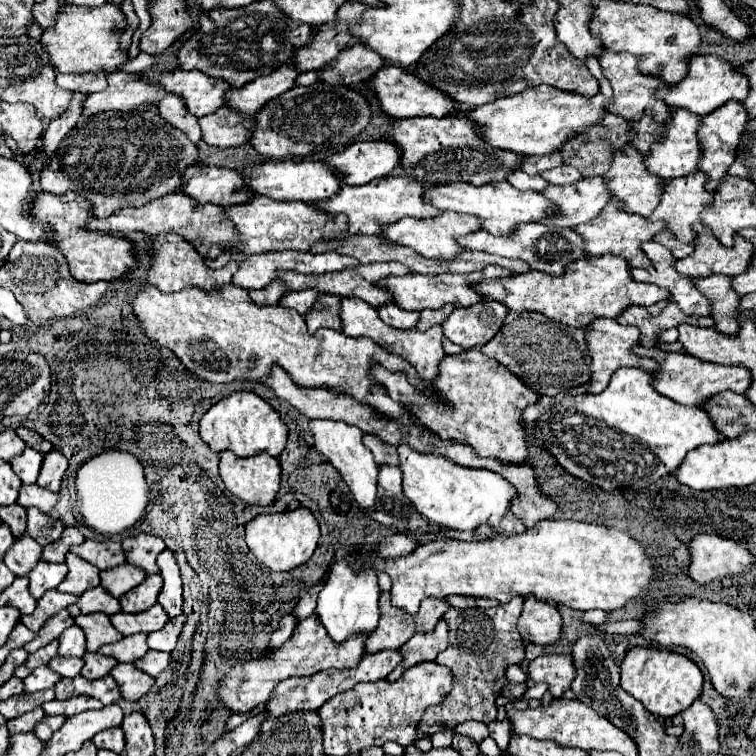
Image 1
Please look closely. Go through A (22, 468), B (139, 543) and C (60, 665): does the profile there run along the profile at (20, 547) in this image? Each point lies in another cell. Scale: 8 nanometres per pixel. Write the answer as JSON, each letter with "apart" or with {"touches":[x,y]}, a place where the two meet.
{"A":"apart","B":"apart","C":"apart"}

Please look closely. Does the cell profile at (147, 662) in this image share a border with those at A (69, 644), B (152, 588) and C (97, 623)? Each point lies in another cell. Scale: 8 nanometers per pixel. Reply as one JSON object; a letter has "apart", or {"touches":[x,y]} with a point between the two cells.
{"A":"apart","B":"apart","C":"apart"}

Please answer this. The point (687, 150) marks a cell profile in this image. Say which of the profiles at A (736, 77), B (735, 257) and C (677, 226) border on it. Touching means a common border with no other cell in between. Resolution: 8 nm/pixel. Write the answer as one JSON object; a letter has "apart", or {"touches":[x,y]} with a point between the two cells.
{"A":{"touches":[688,110]},"B":"apart","C":{"touches":[683,176]}}

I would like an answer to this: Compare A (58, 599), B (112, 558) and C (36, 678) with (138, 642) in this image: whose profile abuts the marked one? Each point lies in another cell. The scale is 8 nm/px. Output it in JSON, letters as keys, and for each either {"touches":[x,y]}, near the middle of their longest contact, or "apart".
{"A":"apart","B":"apart","C":"apart"}

